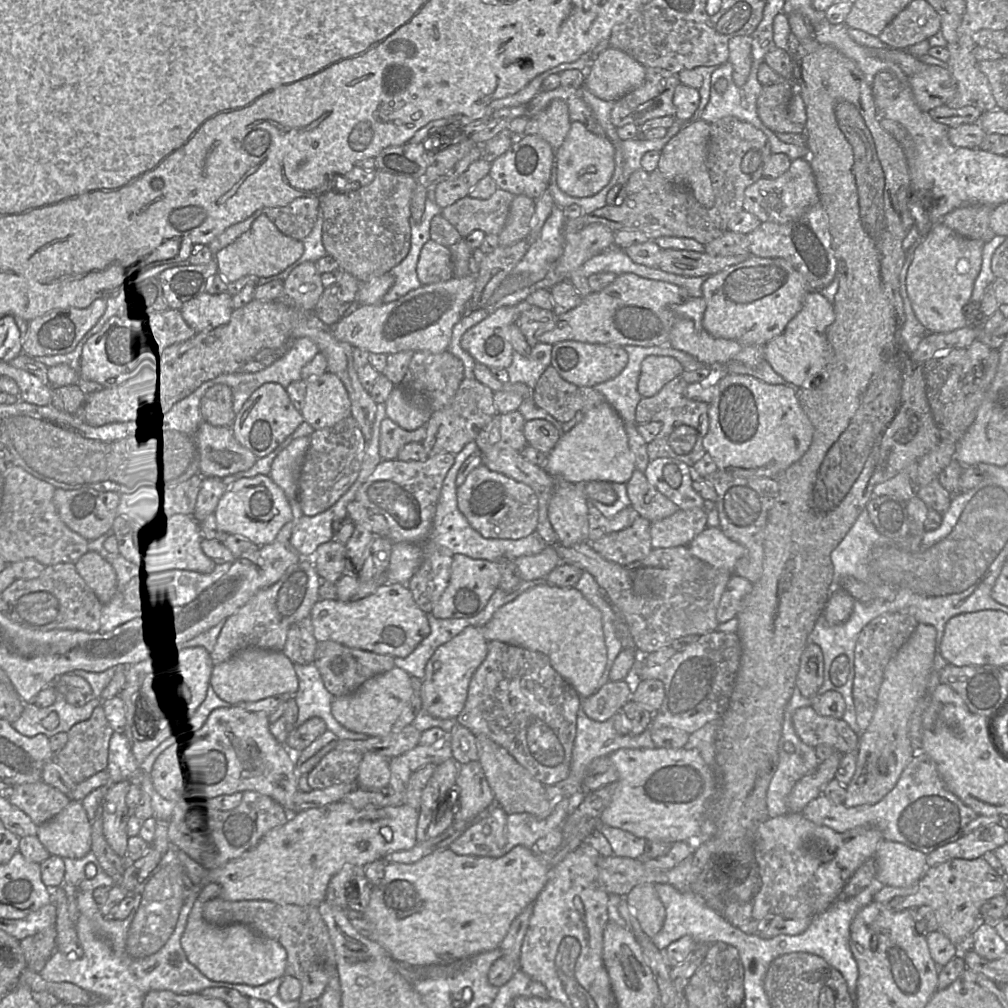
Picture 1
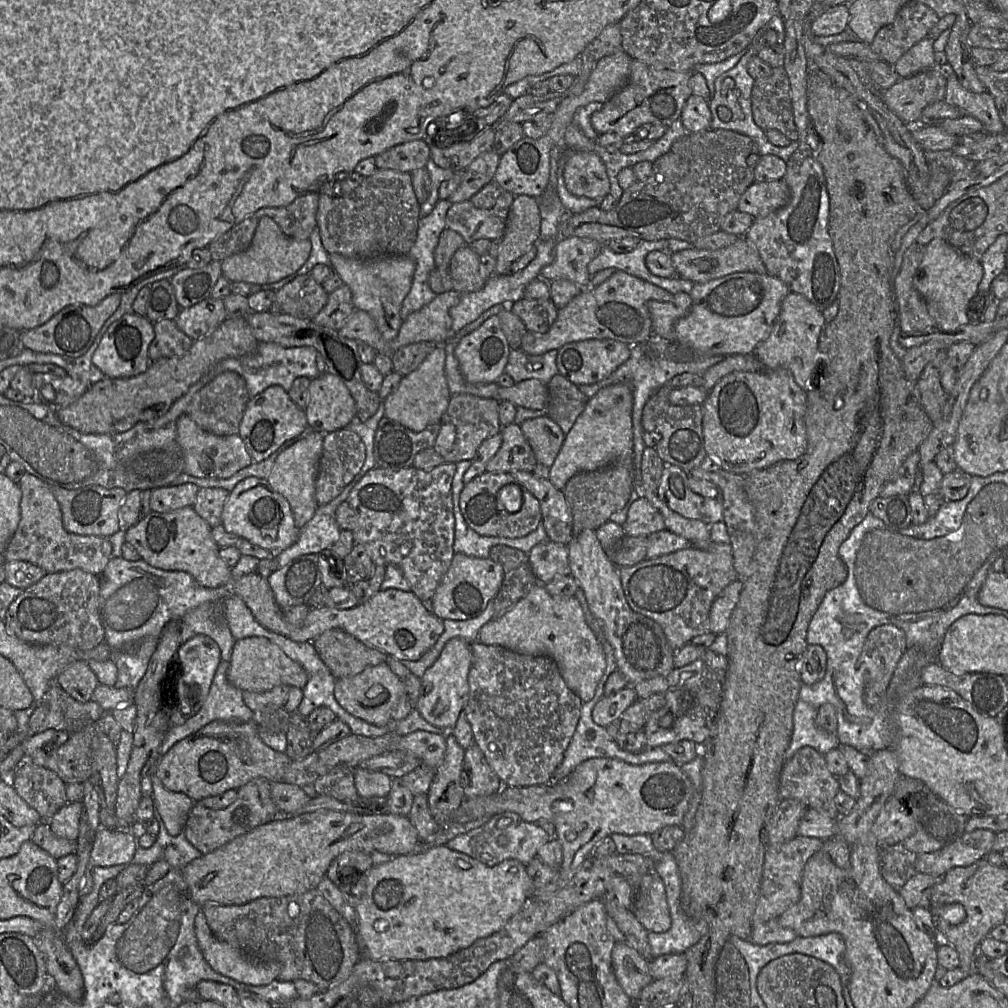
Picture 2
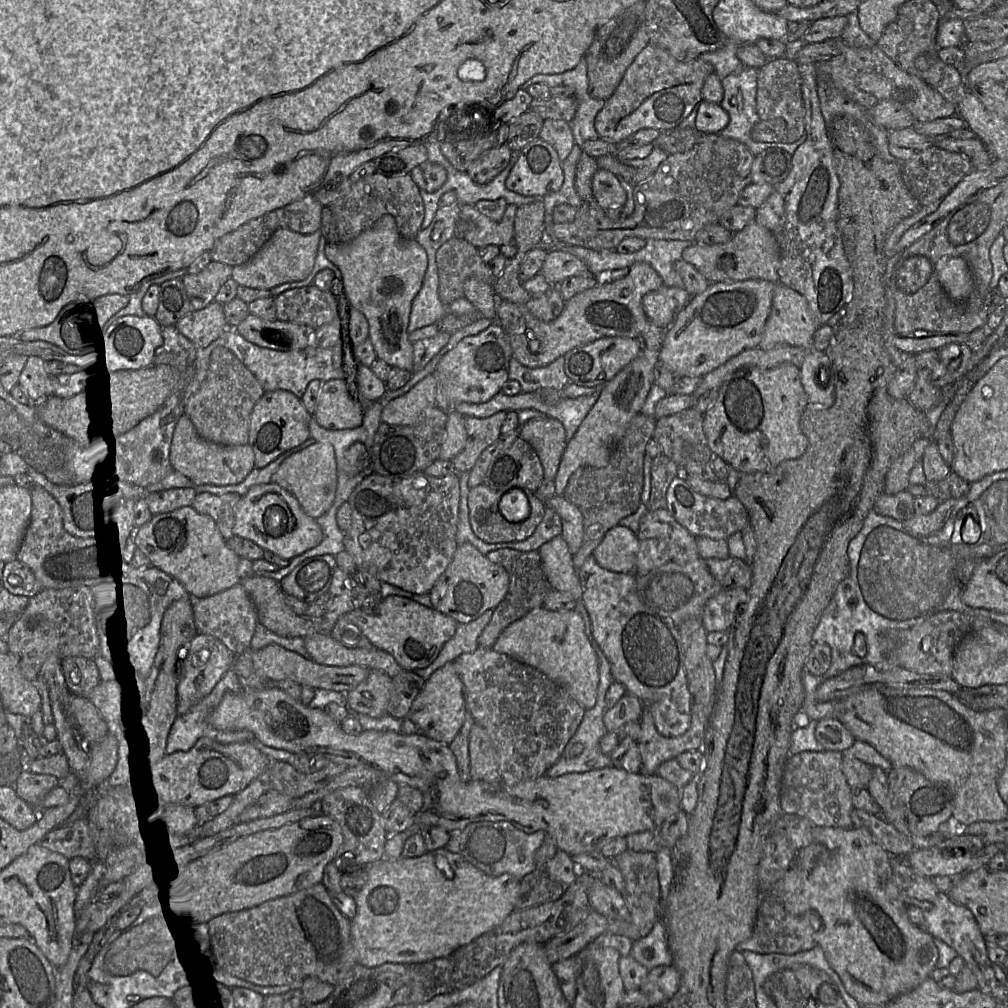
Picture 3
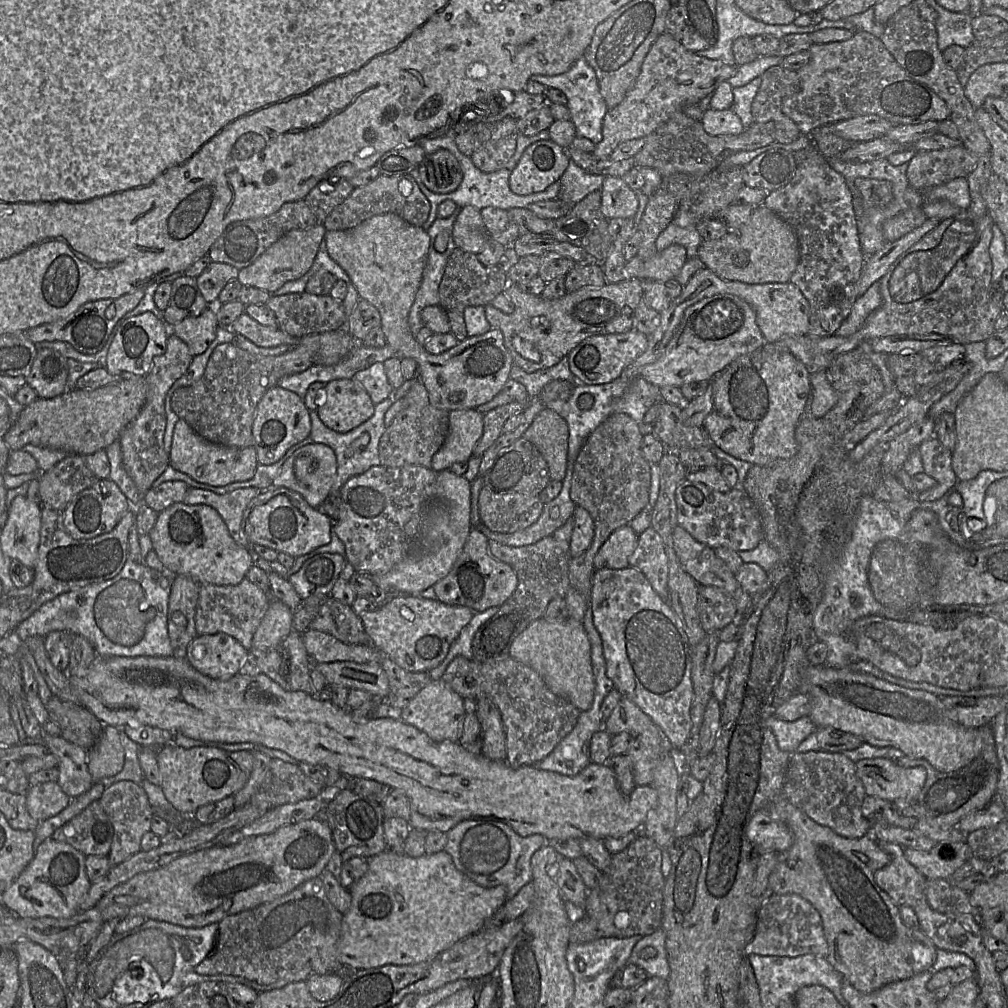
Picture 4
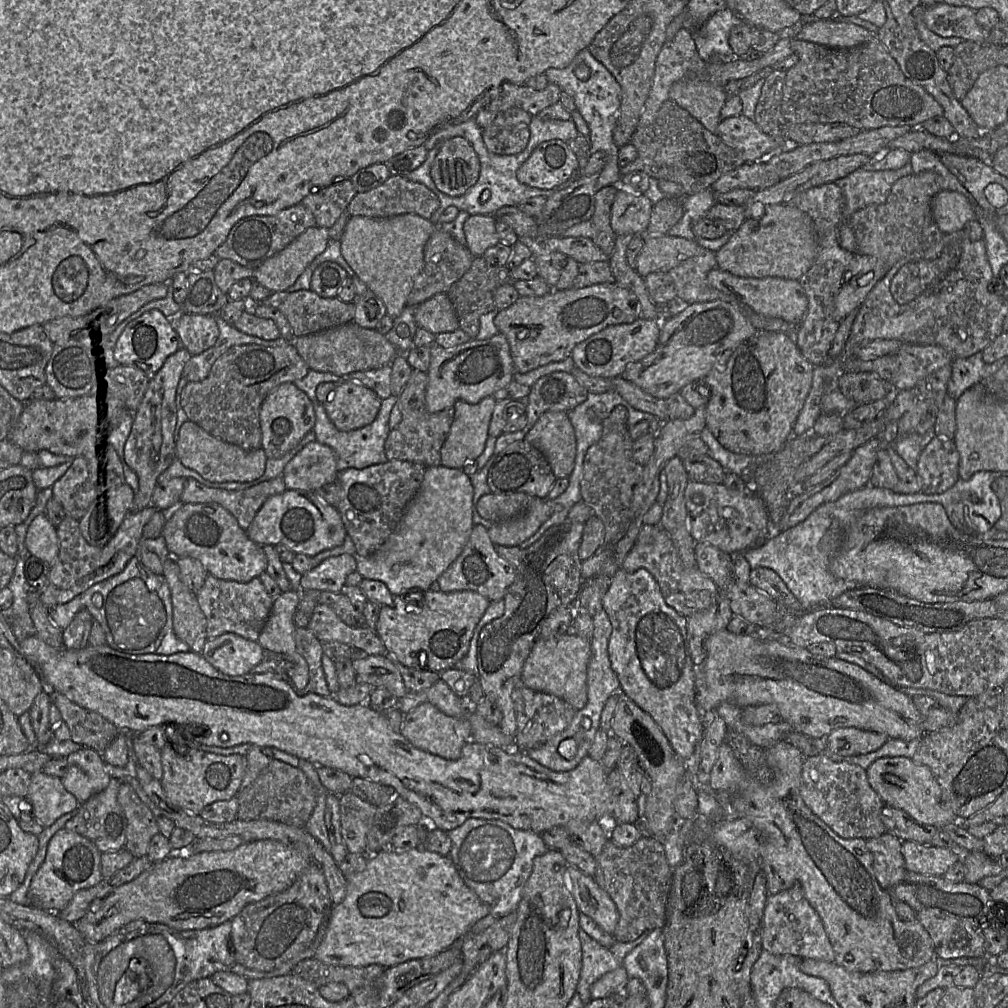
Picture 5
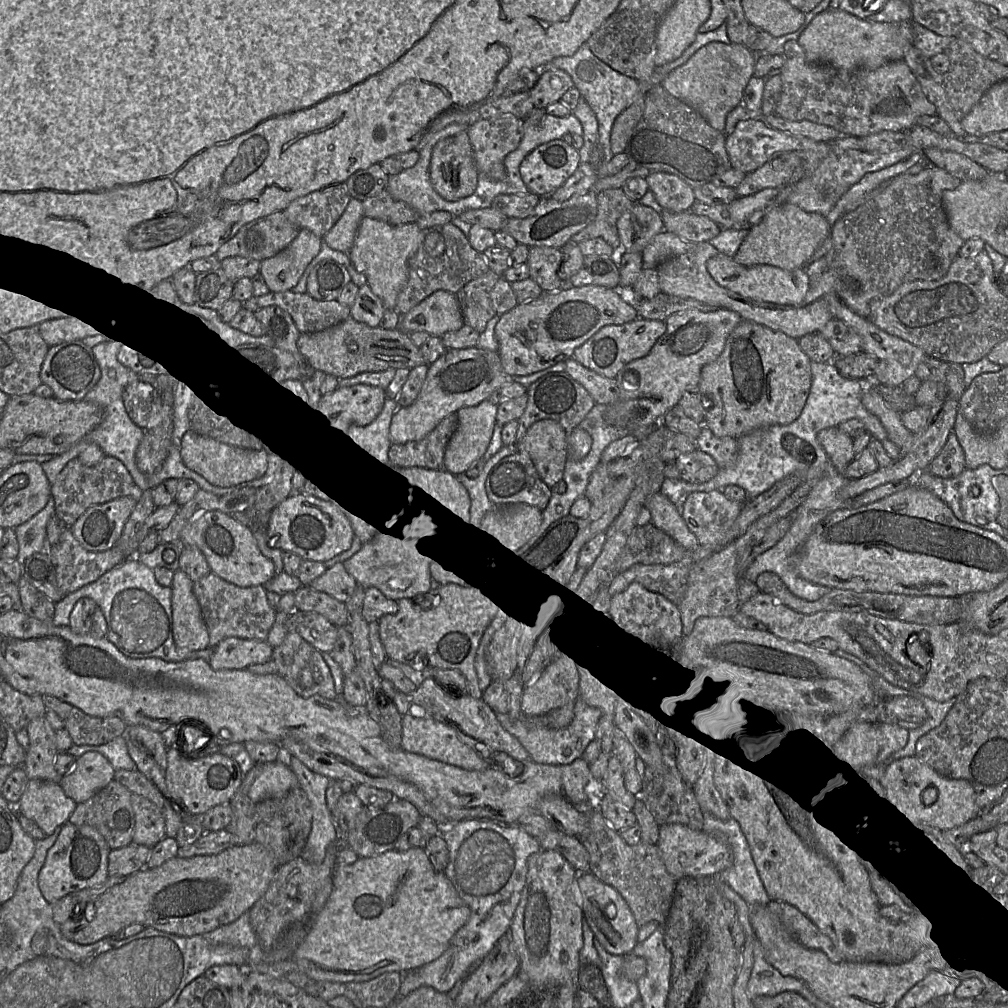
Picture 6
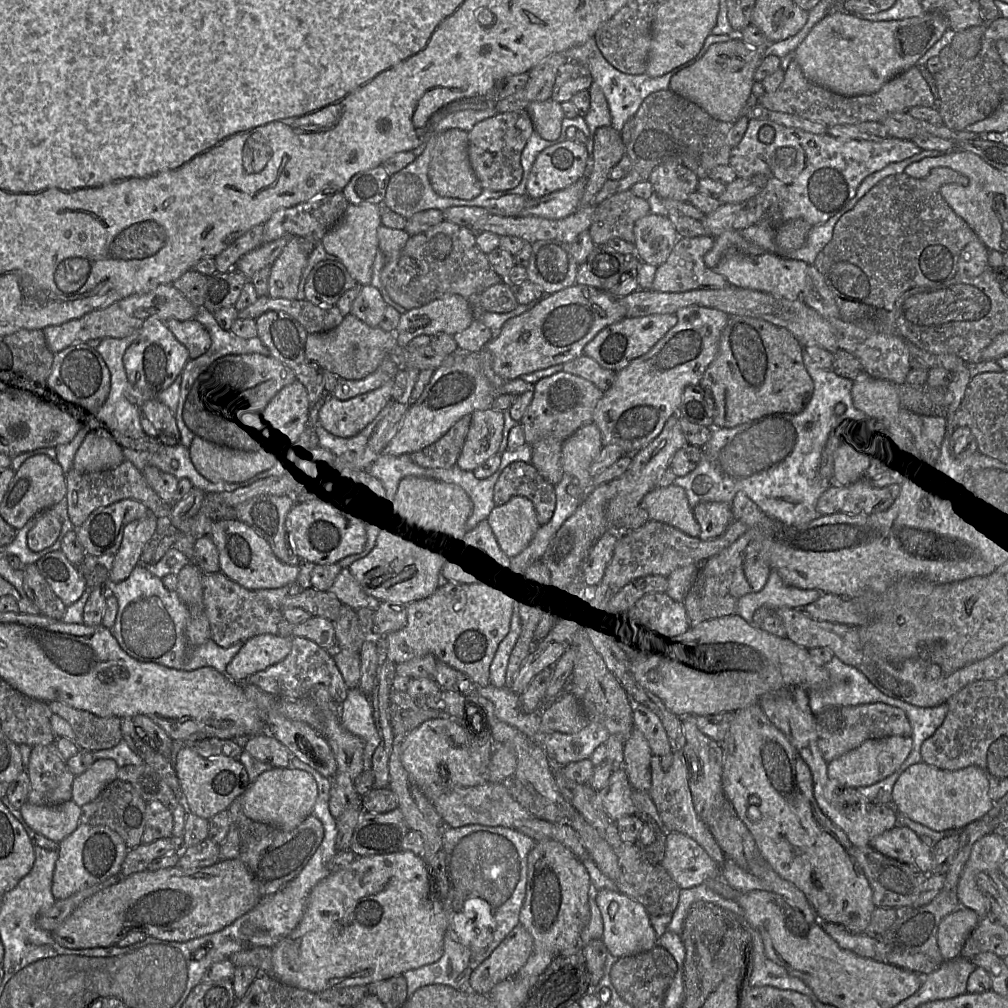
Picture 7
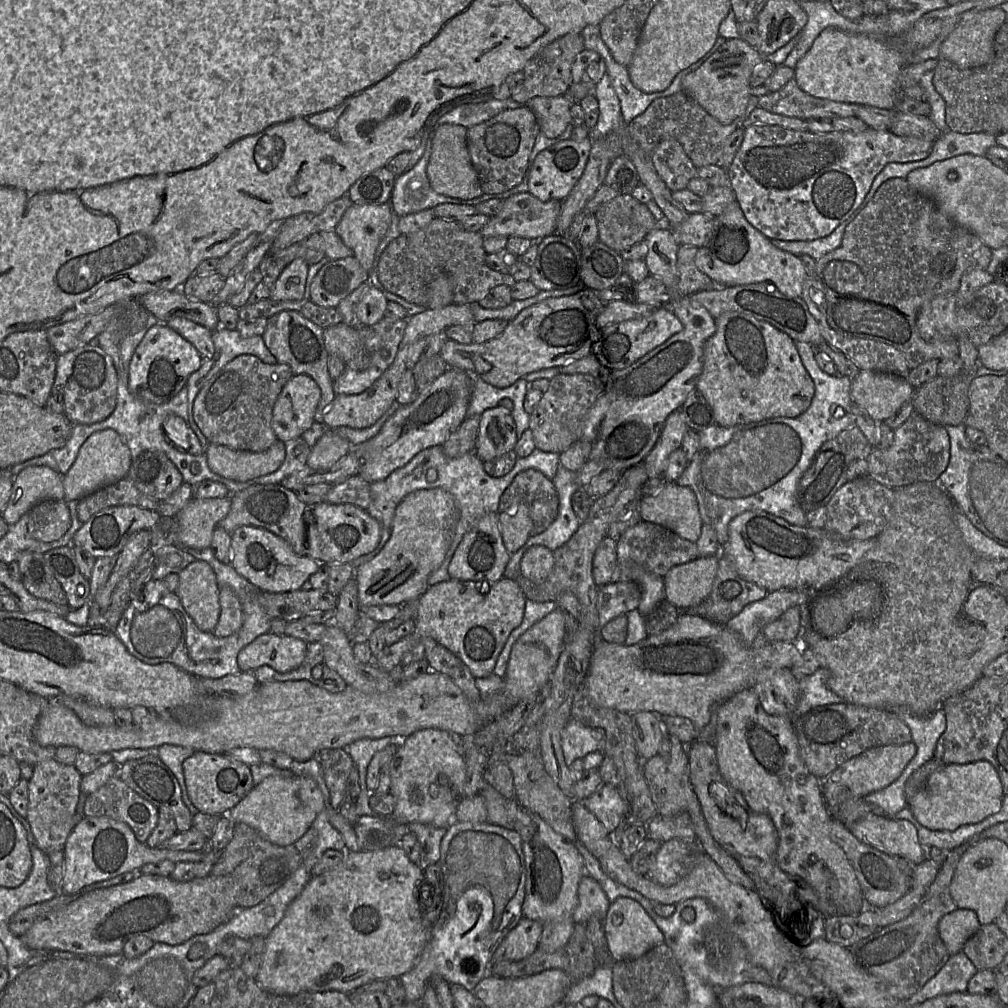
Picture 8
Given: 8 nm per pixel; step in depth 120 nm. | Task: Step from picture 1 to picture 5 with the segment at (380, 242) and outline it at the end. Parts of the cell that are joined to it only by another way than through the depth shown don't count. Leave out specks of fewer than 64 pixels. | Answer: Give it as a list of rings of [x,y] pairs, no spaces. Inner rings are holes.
[[[391,175],[381,185],[366,192],[356,193],[347,211],[350,216],[391,217],[412,213],[430,219],[439,205],[438,197],[424,184],[412,181],[404,175]]]

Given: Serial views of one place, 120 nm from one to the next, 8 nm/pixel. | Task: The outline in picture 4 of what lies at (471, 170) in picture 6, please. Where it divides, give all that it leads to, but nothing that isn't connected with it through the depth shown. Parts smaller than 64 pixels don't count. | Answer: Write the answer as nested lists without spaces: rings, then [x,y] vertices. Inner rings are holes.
[[[447,149],[426,154],[418,166],[418,173],[421,181],[430,191],[440,194],[455,191],[463,179],[458,159]]]

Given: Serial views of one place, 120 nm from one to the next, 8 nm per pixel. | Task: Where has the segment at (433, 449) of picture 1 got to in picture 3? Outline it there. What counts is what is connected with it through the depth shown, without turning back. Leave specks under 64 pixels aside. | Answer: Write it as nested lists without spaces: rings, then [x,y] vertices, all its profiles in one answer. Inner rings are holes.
[[[499,411],[484,418],[465,416],[467,443],[452,459],[457,473],[470,472],[483,450],[498,439],[507,412]]]

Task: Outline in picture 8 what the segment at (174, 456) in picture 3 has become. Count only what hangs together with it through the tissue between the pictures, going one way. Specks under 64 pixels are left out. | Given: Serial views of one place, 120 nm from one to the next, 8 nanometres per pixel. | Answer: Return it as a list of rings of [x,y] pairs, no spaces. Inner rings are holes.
[[[276,440],[263,452],[251,452],[209,443],[205,449],[209,468],[216,474],[245,482],[275,472],[284,462],[285,442]]]

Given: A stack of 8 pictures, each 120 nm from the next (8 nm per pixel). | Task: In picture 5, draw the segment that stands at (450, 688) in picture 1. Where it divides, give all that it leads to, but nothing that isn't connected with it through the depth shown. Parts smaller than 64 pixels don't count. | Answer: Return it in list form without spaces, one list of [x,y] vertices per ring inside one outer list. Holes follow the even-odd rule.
[[[422,703],[405,714],[400,733],[416,748],[448,760],[459,759],[463,746],[471,740],[471,726],[468,719],[447,716],[431,703]]]

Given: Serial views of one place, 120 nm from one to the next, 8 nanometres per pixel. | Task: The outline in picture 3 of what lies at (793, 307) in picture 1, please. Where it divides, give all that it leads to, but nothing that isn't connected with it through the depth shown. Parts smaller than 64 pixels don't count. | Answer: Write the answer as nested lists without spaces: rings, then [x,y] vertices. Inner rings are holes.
[[[750,279],[717,282],[691,297],[665,330],[659,361],[677,377],[703,377],[740,353],[757,348],[769,318],[776,284]]]

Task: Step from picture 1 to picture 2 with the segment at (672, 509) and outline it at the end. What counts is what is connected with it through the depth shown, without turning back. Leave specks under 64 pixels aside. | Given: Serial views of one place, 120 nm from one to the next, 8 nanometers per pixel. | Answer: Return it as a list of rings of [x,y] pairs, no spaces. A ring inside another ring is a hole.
[[[643,489],[643,497],[661,513],[666,529],[689,540],[694,547],[710,547],[712,543],[709,531],[710,526],[700,520],[688,519],[674,512],[659,498],[657,493]]]

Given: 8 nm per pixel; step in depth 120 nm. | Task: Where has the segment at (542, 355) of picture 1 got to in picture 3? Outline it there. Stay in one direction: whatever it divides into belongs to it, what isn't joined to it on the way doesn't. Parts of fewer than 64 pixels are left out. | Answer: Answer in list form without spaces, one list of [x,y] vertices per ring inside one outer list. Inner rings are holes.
[[[561,356],[545,367],[528,368],[515,357],[511,357],[508,377],[520,383],[523,393],[532,393],[539,389],[561,391],[570,382],[564,363],[564,356]]]

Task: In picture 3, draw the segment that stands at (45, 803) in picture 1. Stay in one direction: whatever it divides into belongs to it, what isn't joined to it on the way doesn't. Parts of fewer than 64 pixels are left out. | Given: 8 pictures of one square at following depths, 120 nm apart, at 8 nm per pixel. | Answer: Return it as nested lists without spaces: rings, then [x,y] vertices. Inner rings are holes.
[[[25,768],[15,782],[17,795],[37,811],[43,798],[54,787],[59,786],[59,779],[48,774],[37,774]]]

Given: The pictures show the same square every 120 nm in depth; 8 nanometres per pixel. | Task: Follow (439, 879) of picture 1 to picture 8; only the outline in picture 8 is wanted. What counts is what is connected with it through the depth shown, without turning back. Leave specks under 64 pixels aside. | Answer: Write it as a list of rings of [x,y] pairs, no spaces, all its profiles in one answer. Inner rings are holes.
[[[391,845],[376,850],[361,850],[358,852],[348,851],[341,863],[326,872],[312,876],[300,894],[288,905],[283,919],[276,925],[265,938],[265,948],[262,963],[255,979],[260,987],[268,994],[296,995],[300,992],[326,992],[338,991],[351,994],[357,988],[379,980],[399,978],[410,971],[430,940],[430,928],[425,919],[421,906],[418,904],[417,892],[420,885],[429,887],[424,881],[424,870],[412,862],[406,852],[399,845]]]

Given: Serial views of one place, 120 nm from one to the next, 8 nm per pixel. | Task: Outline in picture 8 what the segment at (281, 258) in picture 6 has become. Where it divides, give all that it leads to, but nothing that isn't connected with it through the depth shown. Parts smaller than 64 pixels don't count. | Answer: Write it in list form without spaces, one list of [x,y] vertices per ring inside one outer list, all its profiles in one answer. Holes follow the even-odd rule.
[[[294,259],[279,275],[270,290],[270,298],[274,300],[302,300],[305,293],[308,267],[309,265],[305,260]]]

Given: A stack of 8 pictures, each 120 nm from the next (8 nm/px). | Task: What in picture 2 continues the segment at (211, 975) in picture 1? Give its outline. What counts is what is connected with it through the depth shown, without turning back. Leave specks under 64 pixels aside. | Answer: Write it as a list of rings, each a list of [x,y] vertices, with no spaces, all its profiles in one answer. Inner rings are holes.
[[[203,912],[196,915],[195,935],[198,946],[213,970],[237,982],[264,986],[276,980],[282,966],[273,960],[255,960],[242,951],[220,941],[212,933]]]

